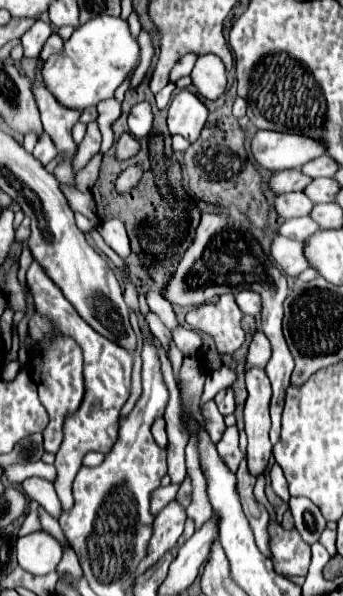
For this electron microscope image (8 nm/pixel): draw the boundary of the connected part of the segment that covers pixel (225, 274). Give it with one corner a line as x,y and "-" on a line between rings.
202,214
202,220
196,228
194,240
188,250
180,256
170,280
166,286
158,288
160,296
170,304
178,306
198,306
208,302
216,294
234,294
240,290
254,290
262,298
262,332
272,344
272,358
266,366
266,374
272,382
272,402
270,402
270,442
280,440
280,416
284,406
286,388
290,386
290,374
294,368
292,354
282,336
282,302
288,296
286,276
272,264
272,260
262,252
260,244
250,234
248,226
230,214

